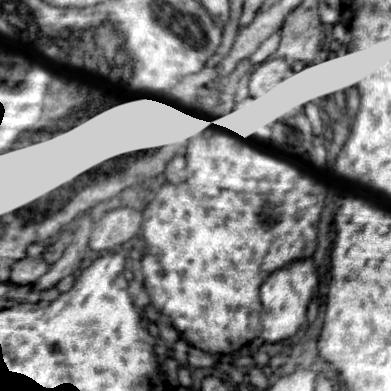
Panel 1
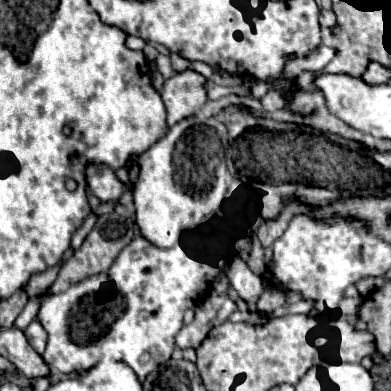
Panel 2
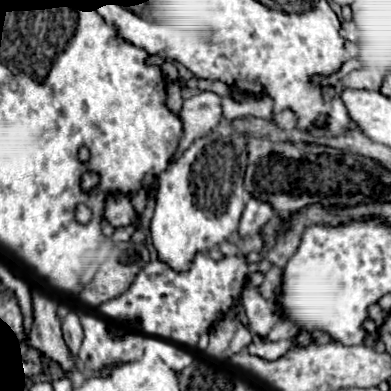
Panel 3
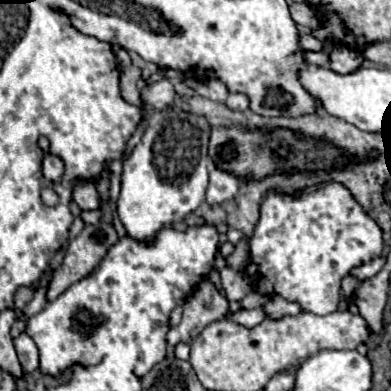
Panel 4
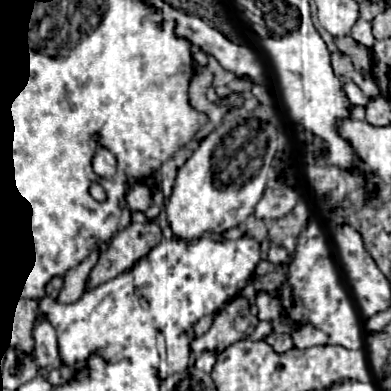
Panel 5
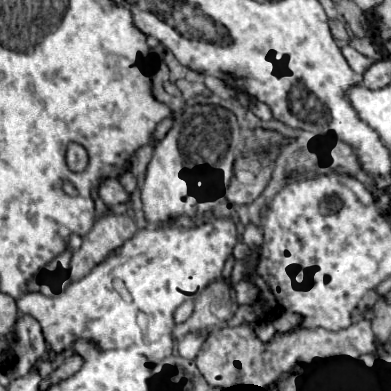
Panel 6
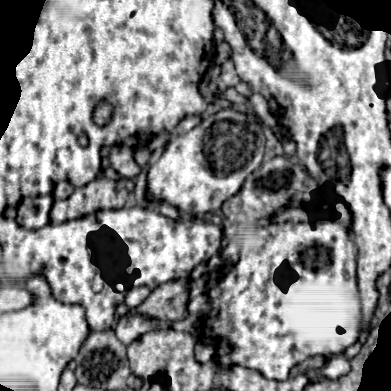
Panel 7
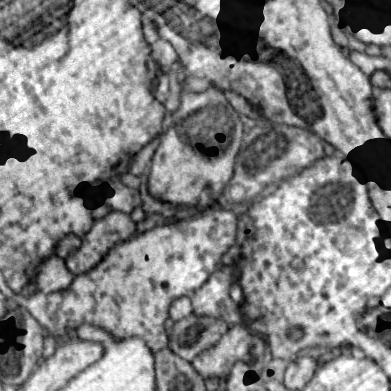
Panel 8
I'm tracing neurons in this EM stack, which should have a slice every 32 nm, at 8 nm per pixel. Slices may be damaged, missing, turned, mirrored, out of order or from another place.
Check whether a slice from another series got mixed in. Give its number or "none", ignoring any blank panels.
1

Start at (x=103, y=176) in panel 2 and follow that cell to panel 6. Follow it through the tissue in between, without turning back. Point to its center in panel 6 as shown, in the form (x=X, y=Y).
(x=110, y=190)

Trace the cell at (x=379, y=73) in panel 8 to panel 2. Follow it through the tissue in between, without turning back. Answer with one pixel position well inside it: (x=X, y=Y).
(x=375, y=74)

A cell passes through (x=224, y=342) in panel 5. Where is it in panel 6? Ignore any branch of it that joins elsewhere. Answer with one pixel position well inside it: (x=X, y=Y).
(x=213, y=309)

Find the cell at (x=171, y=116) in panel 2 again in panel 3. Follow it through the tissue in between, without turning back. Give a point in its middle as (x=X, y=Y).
(x=204, y=113)

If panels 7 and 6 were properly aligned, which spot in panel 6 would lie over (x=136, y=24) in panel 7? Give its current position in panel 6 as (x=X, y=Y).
(x=72, y=63)

